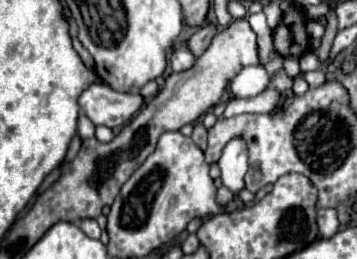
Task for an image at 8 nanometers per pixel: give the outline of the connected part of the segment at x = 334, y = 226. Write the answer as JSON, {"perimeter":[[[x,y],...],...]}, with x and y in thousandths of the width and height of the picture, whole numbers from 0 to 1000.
{"perimeter":[[[899,803],[888,826],[888,865],[894,865],[894,911],[927,919],[950,888],[944,811],[938,803]]]}

